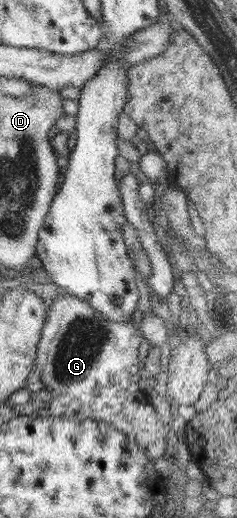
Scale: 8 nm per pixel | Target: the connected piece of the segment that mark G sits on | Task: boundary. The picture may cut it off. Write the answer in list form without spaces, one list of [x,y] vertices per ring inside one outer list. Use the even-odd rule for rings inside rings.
[[[59,295],[57,298],[45,300],[45,303],[47,319],[41,331],[38,358],[34,367],[39,372],[39,379],[46,386],[45,389],[53,394],[53,399],[46,404],[41,413],[47,417],[70,418],[79,415],[80,418],[93,418],[124,432],[142,449],[147,459],[153,461],[162,458],[168,453],[166,429],[159,414],[153,411],[151,405],[145,403],[149,399],[149,392],[141,391],[137,385],[141,378],[139,364],[144,362],[144,350],[147,346],[138,315],[131,315],[121,322],[111,322],[93,309],[88,301],[69,295]]]

